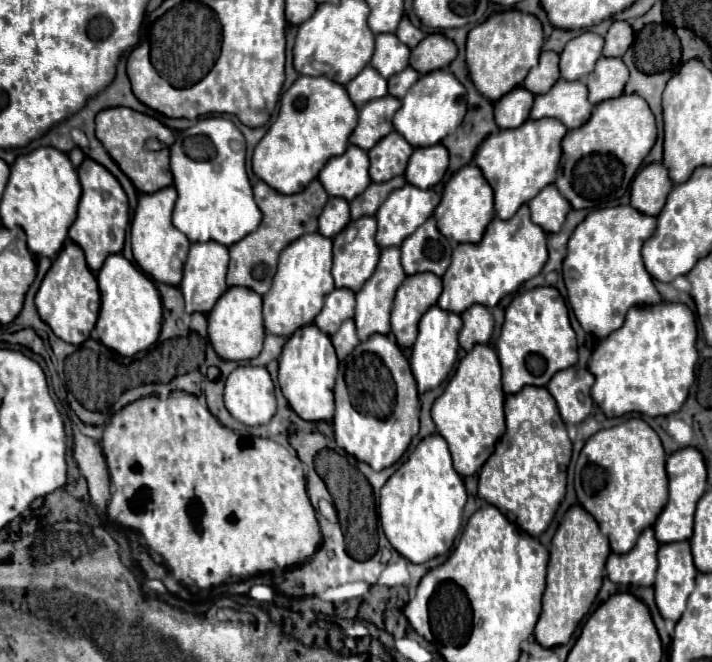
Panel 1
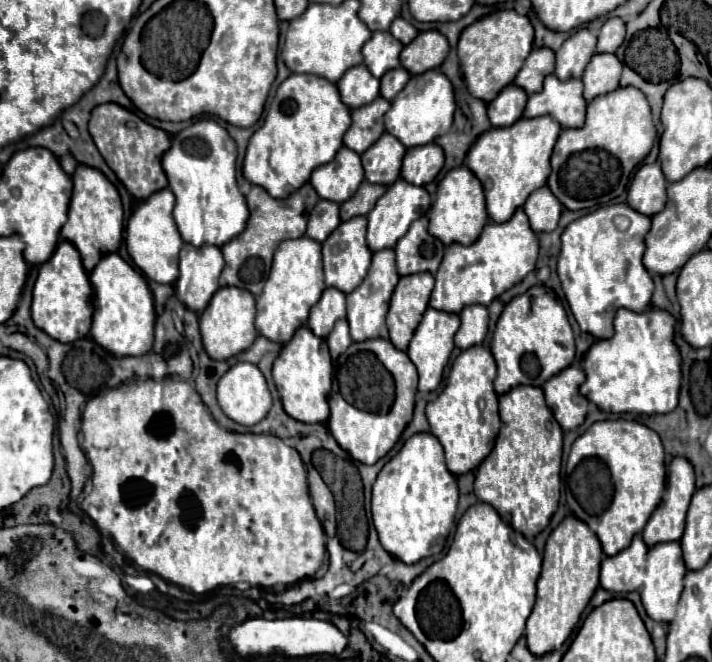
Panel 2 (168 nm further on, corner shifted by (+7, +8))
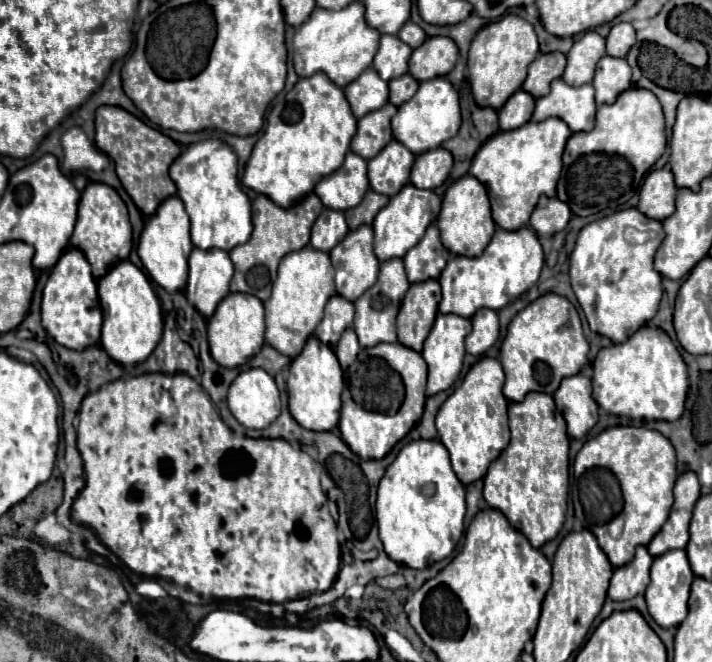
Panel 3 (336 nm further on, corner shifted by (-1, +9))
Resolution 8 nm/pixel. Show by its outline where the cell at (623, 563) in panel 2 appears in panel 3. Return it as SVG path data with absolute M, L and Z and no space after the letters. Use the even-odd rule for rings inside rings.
M638 547L634 559L628 565L614 569L608 597L612 601L626 601L636 595L642 595L650 581L650 567L652 567L652 557L648 549Z

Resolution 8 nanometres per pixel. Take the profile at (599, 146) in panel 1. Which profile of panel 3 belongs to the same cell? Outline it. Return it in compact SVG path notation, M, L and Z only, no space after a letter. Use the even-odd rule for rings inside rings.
M626 89L616 103L598 107L596 127L590 133L574 133L568 139L564 171L558 181L558 199L580 217L618 211L640 191L646 173L662 157L666 149L664 137L660 101L648 89Z

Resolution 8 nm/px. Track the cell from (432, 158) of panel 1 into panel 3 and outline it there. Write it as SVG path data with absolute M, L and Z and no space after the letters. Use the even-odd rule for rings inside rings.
M438 147L416 157L410 181L418 189L436 189L446 181L450 169L452 169L452 155L446 149Z

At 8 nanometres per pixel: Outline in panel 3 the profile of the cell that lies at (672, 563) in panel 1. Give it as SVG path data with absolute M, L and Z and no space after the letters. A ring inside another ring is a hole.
M672 549L654 559L652 569L650 569L650 585L648 585L644 597L646 597L648 613L660 627L672 629L684 621L684 617L688 613L688 593L690 593L692 579L694 579L694 573L692 573L688 557L682 549Z

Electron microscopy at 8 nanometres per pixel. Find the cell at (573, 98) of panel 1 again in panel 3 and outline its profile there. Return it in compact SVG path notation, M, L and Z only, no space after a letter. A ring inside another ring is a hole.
M562 79L552 81L550 93L536 99L532 121L544 121L548 117L562 119L572 133L592 131L596 117L592 85L572 87Z

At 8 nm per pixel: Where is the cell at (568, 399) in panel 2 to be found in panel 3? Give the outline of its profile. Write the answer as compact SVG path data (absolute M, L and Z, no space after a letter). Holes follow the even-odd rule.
M566 377L554 393L554 401L568 423L570 439L582 439L598 423L598 405L592 399L592 383L588 377Z

